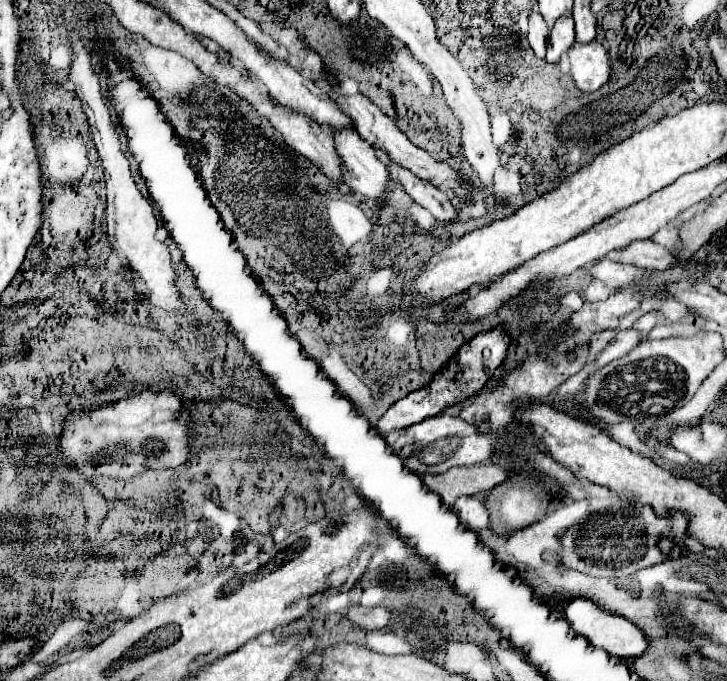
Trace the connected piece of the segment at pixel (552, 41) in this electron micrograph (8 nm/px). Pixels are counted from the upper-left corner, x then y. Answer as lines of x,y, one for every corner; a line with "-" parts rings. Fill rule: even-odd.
562,16
550,28
546,60
558,62
560,56
564,52
568,52
572,44
574,44
574,20
572,20
572,16

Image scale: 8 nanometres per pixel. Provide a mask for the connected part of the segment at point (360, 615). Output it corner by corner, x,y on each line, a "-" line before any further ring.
358,606
358,608
350,608
348,618
366,630
382,630
390,624
392,614
386,608
362,608
362,606

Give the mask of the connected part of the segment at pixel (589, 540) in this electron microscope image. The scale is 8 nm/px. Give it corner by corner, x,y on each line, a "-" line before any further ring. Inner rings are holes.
628,504
626,508
620,508
618,512
598,512
596,516
590,516
586,524
578,526
576,530
570,528
562,534
560,538
560,548
562,552
558,554
558,560
566,566
576,566
576,558
580,560
590,560
590,562
604,562
618,566
620,562
634,562
644,558
644,566
654,566
672,558
678,558
682,554
688,554
690,548
686,544
688,538
688,516
678,510
668,510
666,516
658,516
654,508
650,506
632,506
-
662,538
670,538
674,542
672,550
664,554
658,548
658,542

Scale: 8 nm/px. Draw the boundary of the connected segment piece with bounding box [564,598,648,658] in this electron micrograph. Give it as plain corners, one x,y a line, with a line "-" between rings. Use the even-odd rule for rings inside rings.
586,598
570,600
570,604
564,608
564,614
566,614
570,626
578,634
590,638
592,646
602,648
602,650
606,650
612,656
618,656
618,658
638,658
648,648
648,640
646,640
646,636
642,634
640,628
636,628
630,620
626,620
626,618
618,616
618,614
610,614
610,612
598,608
594,602
590,602
-
626,654
630,654
630,656
626,656

